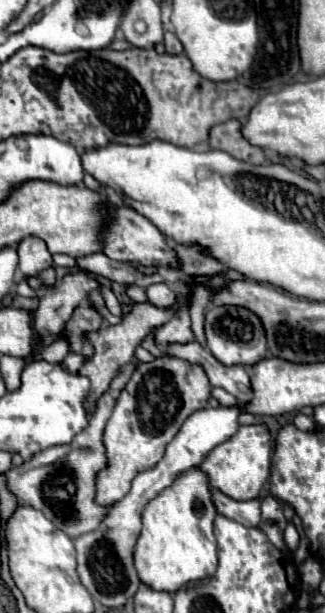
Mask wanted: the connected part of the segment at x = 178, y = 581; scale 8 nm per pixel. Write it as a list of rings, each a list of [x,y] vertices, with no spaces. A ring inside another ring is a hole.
[[[199,468],[181,474],[173,486],[153,498],[143,512],[143,528],[135,546],[135,568],[141,582],[153,586],[153,590],[169,590],[169,594],[175,594],[181,586],[213,574],[219,562],[213,534],[215,516],[211,488]]]

